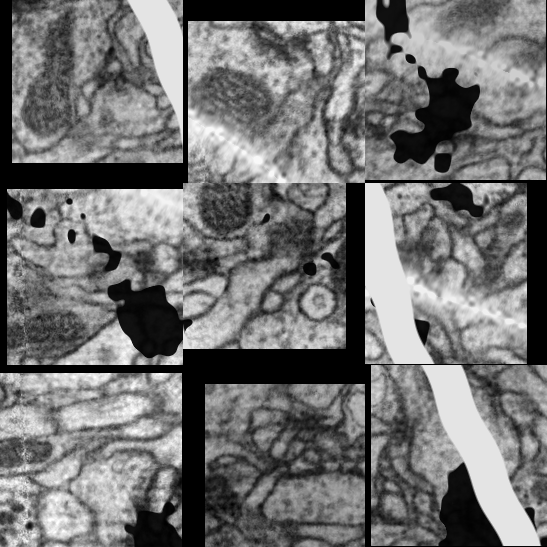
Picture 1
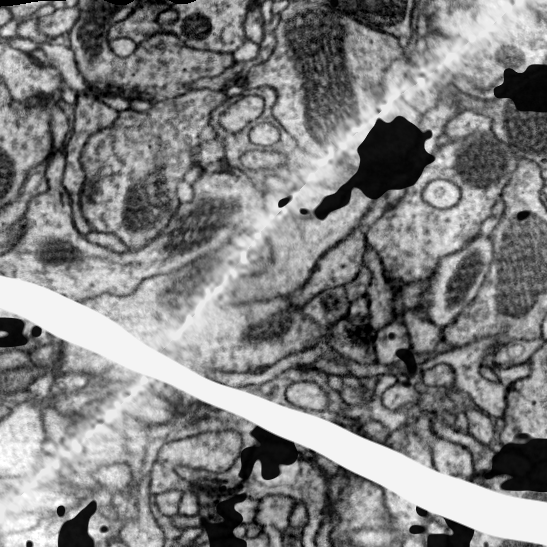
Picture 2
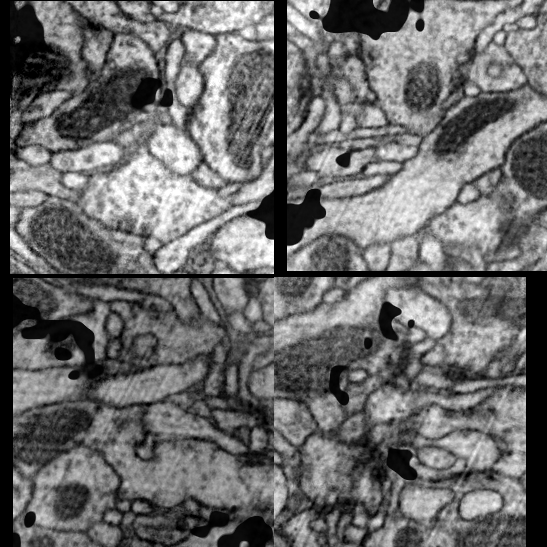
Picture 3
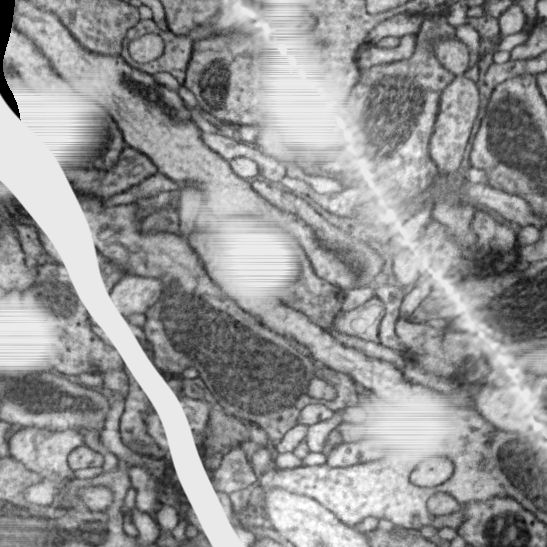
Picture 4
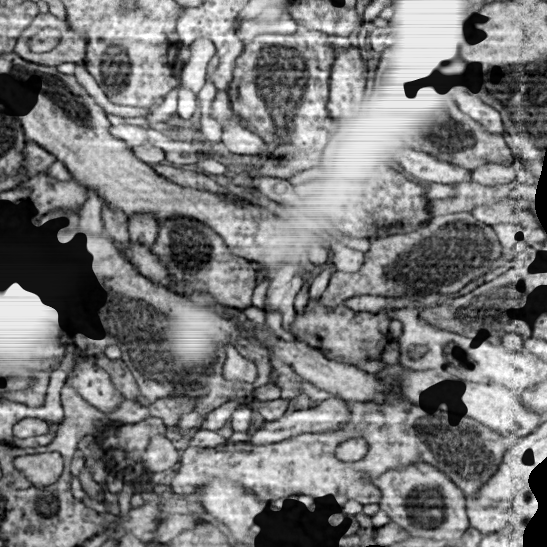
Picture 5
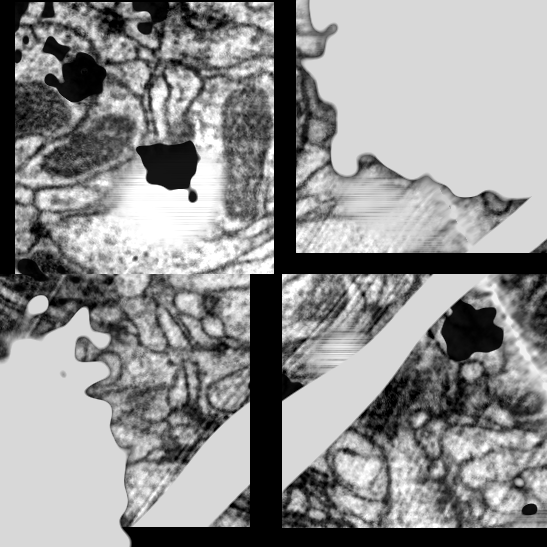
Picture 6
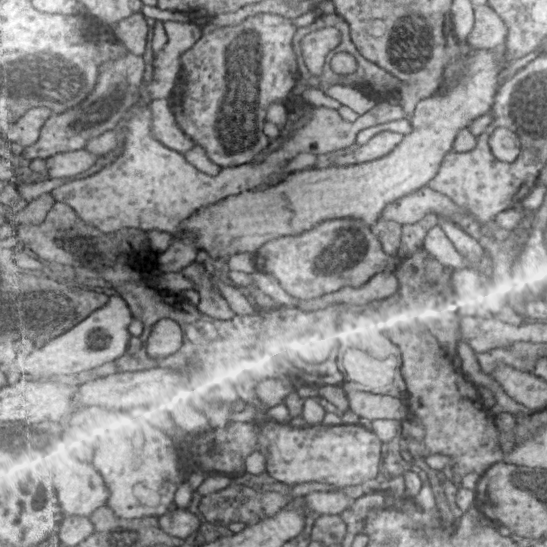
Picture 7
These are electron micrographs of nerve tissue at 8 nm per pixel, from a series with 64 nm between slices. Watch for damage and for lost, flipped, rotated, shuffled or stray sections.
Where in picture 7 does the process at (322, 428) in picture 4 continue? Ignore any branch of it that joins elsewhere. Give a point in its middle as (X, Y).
(313, 411)

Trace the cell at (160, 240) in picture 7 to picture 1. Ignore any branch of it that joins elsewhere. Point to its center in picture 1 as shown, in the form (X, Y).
(164, 258)

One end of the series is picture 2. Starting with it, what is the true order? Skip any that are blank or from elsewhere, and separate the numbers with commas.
2, 1, 7, 6, 3, 5, 4

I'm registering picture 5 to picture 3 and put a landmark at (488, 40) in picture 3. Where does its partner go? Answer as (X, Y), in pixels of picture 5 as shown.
(55, 13)

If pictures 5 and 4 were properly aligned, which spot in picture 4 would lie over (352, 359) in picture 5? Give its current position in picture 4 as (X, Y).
(439, 381)

